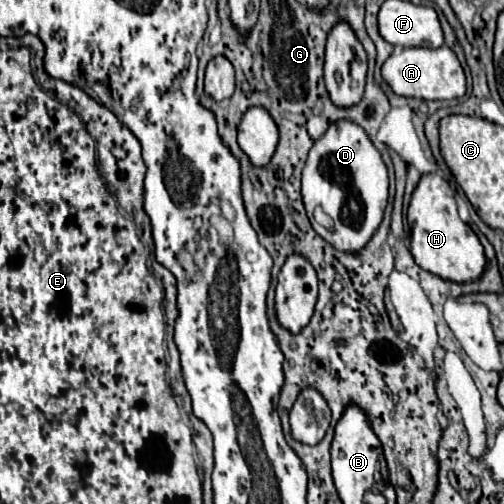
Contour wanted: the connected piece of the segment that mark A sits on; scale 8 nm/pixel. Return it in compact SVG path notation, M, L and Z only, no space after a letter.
M449 46L441 48L403 48L395 50L383 64L383 78L389 82L395 94L413 96L421 100L453 100L467 92L465 72Z

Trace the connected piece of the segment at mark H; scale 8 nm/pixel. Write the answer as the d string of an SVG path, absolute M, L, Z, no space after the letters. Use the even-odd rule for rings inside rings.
M435 172L421 176L407 210L411 228L411 254L415 262L443 280L471 282L477 280L485 268L485 254L475 232L457 216L455 192L449 182Z

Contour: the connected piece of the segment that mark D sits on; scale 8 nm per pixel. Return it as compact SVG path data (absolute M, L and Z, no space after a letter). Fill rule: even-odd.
M351 120L333 122L325 136L319 138L311 148L301 182L305 210L315 232L343 252L361 250L381 224L389 196L387 166L379 150L369 140L367 132ZM315 206L321 206L323 212L331 216L333 228L317 224L317 220L313 218Z

